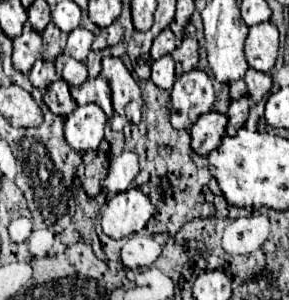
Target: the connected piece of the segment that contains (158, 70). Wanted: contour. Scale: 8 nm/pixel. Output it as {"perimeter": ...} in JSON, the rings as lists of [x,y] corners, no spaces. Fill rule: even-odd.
{"perimeter":[[[163,56],[163,58],[153,62],[153,66],[151,66],[151,80],[163,90],[171,90],[173,88],[175,62],[171,60],[171,56]]]}

